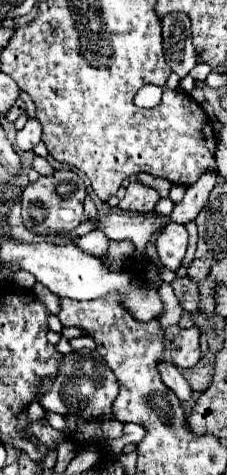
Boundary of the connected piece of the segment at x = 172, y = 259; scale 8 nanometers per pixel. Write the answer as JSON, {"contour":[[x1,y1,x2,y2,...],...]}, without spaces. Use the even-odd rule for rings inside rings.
{"contour":[[169,222,161,236,157,238,157,252,161,264,165,264,169,270,177,270,185,258,187,250,187,230,183,224]]}

